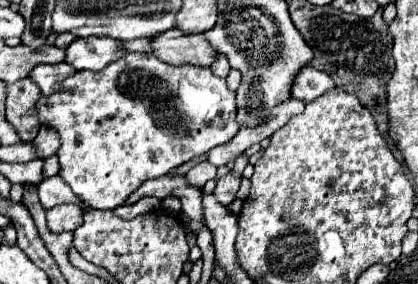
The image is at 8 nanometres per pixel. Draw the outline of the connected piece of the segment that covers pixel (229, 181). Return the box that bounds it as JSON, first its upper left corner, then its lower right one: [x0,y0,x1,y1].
[215,171,241,205]

